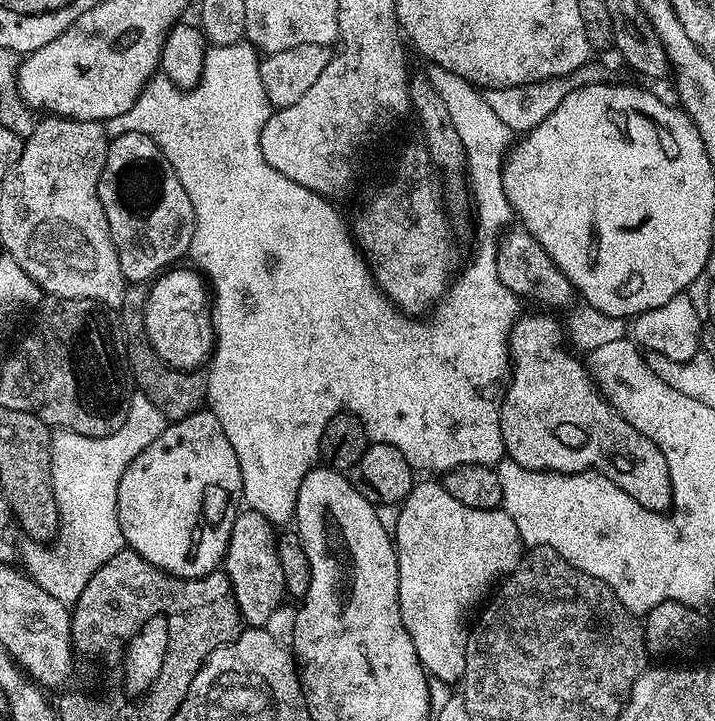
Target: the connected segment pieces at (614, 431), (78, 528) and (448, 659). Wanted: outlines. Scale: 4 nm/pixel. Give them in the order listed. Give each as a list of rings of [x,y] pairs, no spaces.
[[[521,315],[508,339],[510,379],[504,389],[504,401],[500,407],[502,448],[507,459],[535,472],[599,472],[618,485],[624,495],[634,498],[634,502],[646,506],[651,512],[667,513],[672,507],[672,483],[666,458],[648,437],[634,430],[634,426],[622,419],[608,403],[593,380],[587,363],[579,355],[571,356],[568,353],[570,348],[561,321],[559,324],[552,317],[555,315],[546,315],[550,316]]]
[[[136,394],[130,402],[126,422],[109,436],[83,436],[77,432],[52,432],[52,485],[60,511],[56,548],[44,542],[28,542],[19,549],[23,571],[35,584],[42,584],[58,602],[72,606],[86,590],[86,582],[114,554],[126,546],[118,516],[118,486],[122,474],[141,450],[160,437],[166,427],[164,415],[150,398]]]
[[[432,478],[421,480],[424,480],[421,484],[420,481],[413,483],[410,494],[400,504],[394,533],[398,558],[398,602],[402,622],[414,642],[414,650],[424,671],[429,677],[456,686],[463,681],[466,670],[466,642],[470,631],[468,615],[476,603],[479,605],[504,577],[516,569],[526,546],[521,542],[518,526],[514,526],[510,514],[500,508],[478,510],[466,506],[458,502],[458,498],[446,494],[443,483],[436,481],[435,484]]]

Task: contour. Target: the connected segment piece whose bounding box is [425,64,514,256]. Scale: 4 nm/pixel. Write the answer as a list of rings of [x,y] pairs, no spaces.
[[[432,64],[425,69],[431,85],[438,90],[442,102],[449,111],[451,124],[458,133],[462,142],[465,158],[465,175],[468,176],[470,194],[476,212],[476,226],[474,226],[473,239],[479,236],[492,236],[492,256],[497,254],[497,246],[503,230],[509,225],[512,218],[512,207],[506,198],[504,188],[503,168],[505,158],[513,143],[514,134],[508,126],[487,105],[483,93],[471,81],[464,80],[460,75],[446,70],[444,67]]]

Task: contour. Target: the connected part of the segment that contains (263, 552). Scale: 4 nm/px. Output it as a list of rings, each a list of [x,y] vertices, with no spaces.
[[[244,510],[237,515],[228,549],[224,552],[222,571],[230,578],[234,598],[240,607],[240,619],[245,625],[267,625],[280,599],[285,599],[282,562],[279,561],[276,549],[277,539],[274,525],[261,512]]]

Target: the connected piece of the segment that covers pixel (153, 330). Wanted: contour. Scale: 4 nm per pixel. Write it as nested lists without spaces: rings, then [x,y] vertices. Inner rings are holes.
[[[176,266],[156,278],[148,291],[147,306],[144,308],[144,323],[150,326],[150,334],[160,354],[178,366],[196,364],[202,356],[210,356],[214,348],[212,331],[211,299],[203,275],[195,269]]]

